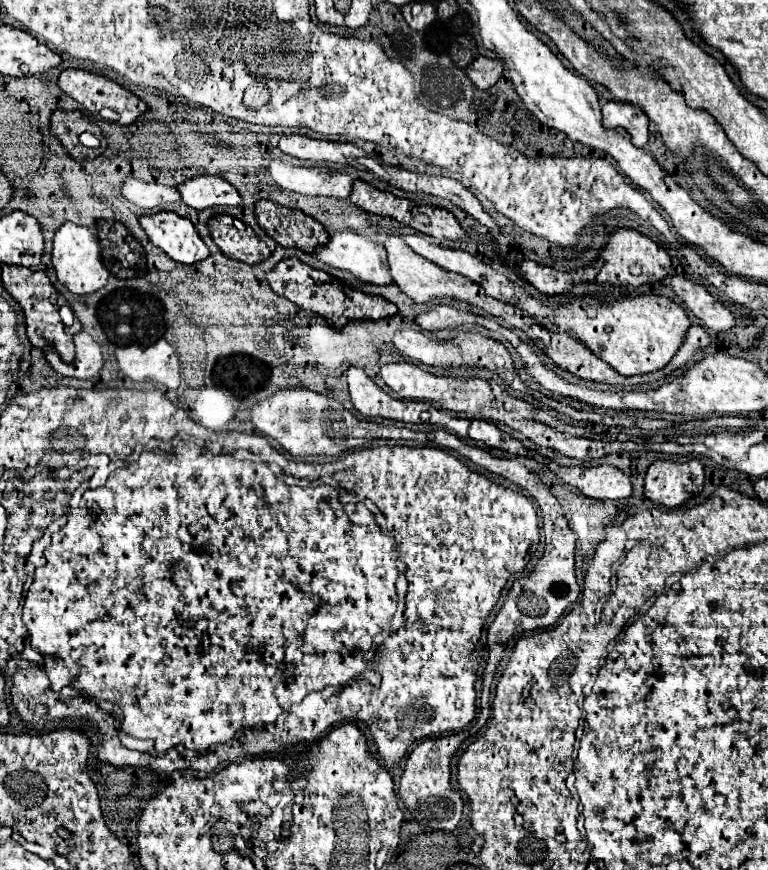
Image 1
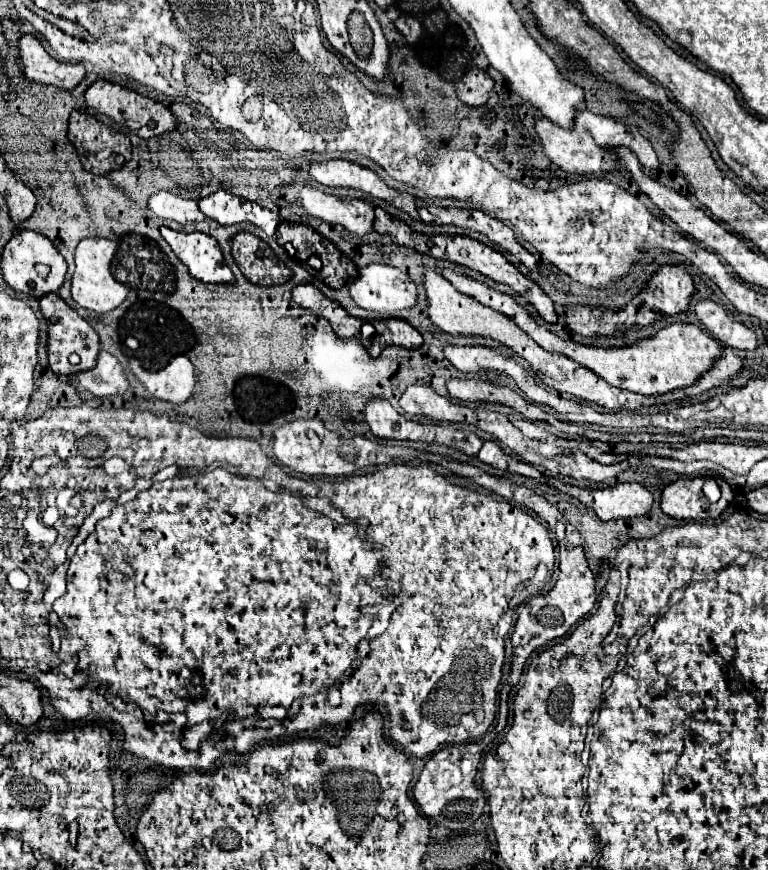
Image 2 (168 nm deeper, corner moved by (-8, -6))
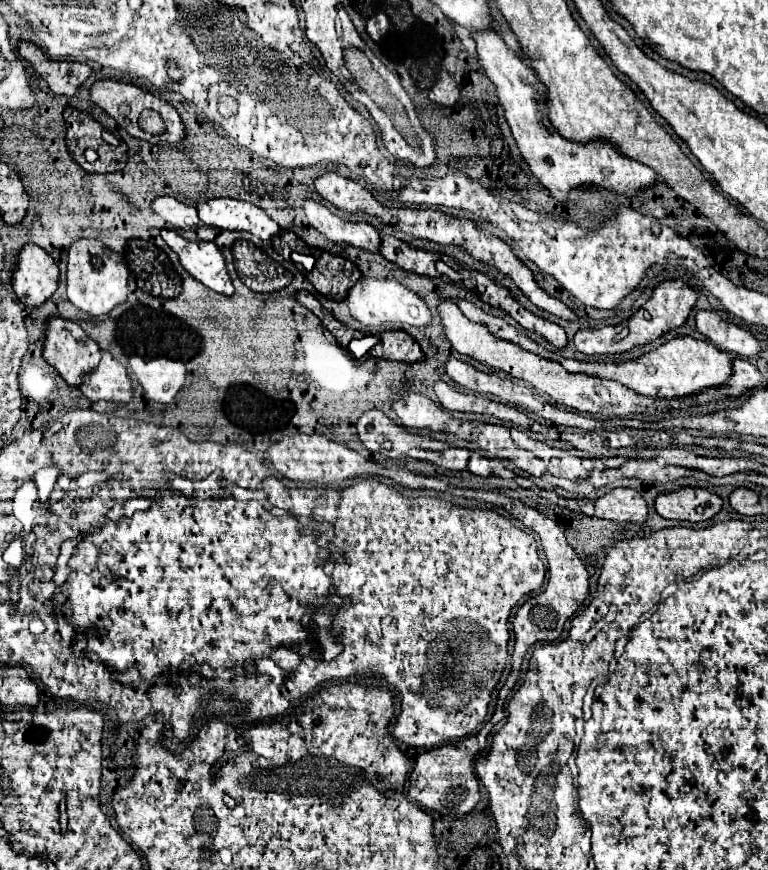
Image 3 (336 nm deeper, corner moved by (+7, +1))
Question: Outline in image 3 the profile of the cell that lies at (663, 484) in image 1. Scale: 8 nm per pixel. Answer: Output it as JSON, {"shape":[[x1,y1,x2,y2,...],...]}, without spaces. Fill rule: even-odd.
{"shape":[[681,488,671,494,661,494,655,500,655,510,671,520,705,522,721,512,721,498,703,488],[699,506,703,508,701,514,697,512]]}

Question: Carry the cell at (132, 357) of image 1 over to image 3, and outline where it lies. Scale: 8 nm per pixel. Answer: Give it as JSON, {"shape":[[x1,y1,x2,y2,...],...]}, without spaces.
{"shape":[[131,356,129,364,143,386,145,398,169,404,175,400,177,392,185,384,185,364,181,360,171,358,153,358,143,360,139,356]]}

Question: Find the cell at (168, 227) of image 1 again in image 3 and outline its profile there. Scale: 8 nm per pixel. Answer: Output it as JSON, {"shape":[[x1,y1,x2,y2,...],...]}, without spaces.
{"shape":[[161,230,161,238,179,256,183,268,207,288,233,296,235,288,225,268,225,258,215,242,189,242,173,230]]}

